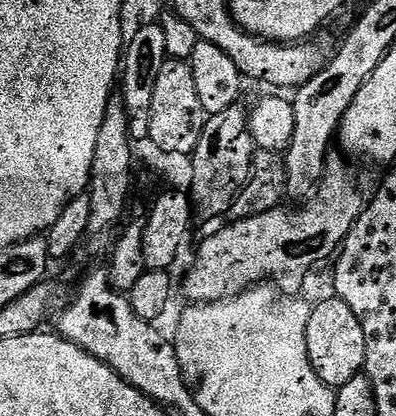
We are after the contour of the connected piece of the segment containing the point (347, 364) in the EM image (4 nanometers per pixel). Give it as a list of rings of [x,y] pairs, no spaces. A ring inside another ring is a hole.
[[[337,298],[322,300],[311,307],[308,318],[308,358],[312,362],[312,370],[320,378],[322,384],[332,389],[344,386],[344,382],[352,382],[352,378],[363,375],[366,366],[366,347],[364,346],[364,330],[356,314],[348,307],[348,302]]]

